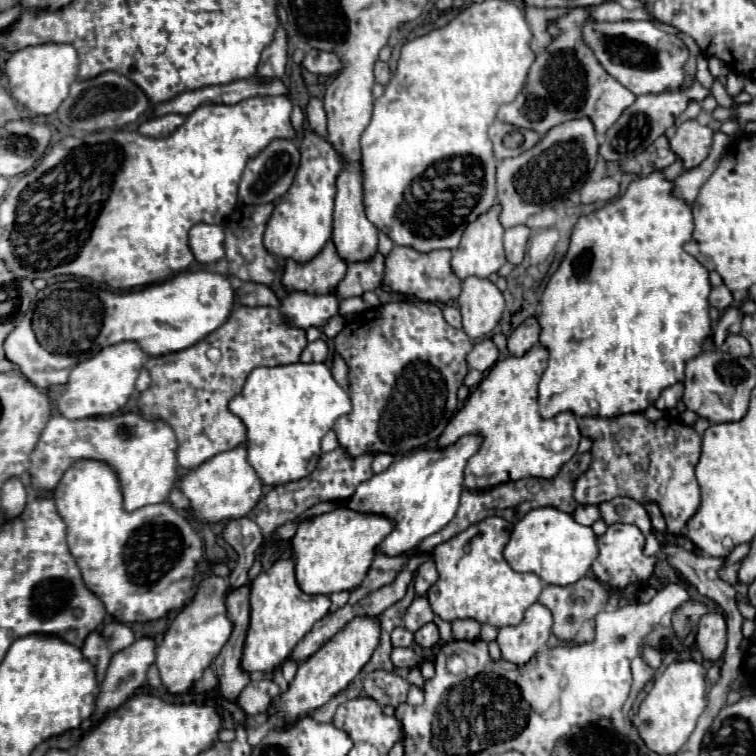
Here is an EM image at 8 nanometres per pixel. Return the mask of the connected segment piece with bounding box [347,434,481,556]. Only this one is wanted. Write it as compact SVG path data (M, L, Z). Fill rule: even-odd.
M463 436L445 450L409 452L395 460L385 472L359 484L355 494L347 500L347 508L361 514L379 514L393 522L391 534L377 546L385 556L401 556L415 550L427 536L439 532L457 512L459 496L463 492L463 468L467 460L479 450L479 436Z

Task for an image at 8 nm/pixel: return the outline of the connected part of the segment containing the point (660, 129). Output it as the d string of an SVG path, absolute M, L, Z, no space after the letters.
M695 82L691 88L687 90L671 90L671 92L661 92L661 94L643 94L637 96L635 104L631 104L631 108L627 108L619 120L607 130L601 146L599 146L599 156L605 162L623 162L629 160L631 156L643 152L645 148L649 148L659 136L663 136L675 122L675 114L681 114L687 104L691 100L695 102L703 102L707 96L711 96L711 92L707 88L703 88L699 82Z

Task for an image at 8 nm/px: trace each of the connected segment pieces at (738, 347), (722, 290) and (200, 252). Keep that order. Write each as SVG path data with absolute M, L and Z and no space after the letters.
M741 334L727 336L725 348L727 352L731 352L731 356L751 356L751 346L747 344L747 340Z
M721 284L721 286L713 286L711 288L711 294L709 294L709 304L713 306L713 308L717 308L719 312L723 312L729 304L733 302L733 298L731 298L731 292Z
M195 224L189 231L189 246L199 264L211 266L225 256L225 230L219 224Z

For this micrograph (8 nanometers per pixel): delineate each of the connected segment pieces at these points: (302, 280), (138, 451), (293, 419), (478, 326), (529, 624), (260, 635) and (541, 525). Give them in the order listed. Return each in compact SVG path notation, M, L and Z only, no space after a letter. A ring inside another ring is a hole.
M331 242L309 262L295 264L285 262L281 284L287 292L307 292L307 294L331 294L339 280L345 276L347 264L337 256Z
M61 414L53 416L31 454L29 482L35 490L55 490L65 470L79 460L105 462L119 478L123 492L123 508L133 512L137 508L159 504L167 500L169 490L175 484L177 468L177 440L173 430L161 420L151 422L141 414L119 414L107 418L69 420Z
M297 362L289 366L255 368L243 386L243 392L229 402L229 410L241 418L247 428L247 462L255 468L265 486L279 486L295 482L315 468L321 454L321 438L333 428L339 416L351 412L351 400L349 394L333 380L329 366Z
M469 276L463 280L459 294L459 310L463 318L463 330L469 338L479 340L487 336L501 320L505 308L503 294L489 280Z
M539 602L527 608L525 618L517 626L501 628L497 644L505 660L521 666L527 664L541 648L545 648L553 628L551 610Z
M277 560L269 570L261 572L255 580L251 580L251 622L245 638L245 648L241 656L241 668L245 672L265 672L273 674L287 656L295 650L295 646L311 632L317 620L321 620L329 612L329 596L317 594L307 596L301 592L295 580L295 562Z
M533 508L513 526L511 540L507 542L503 556L515 572L533 572L547 584L569 586L587 574L597 556L597 544L593 530L589 526L575 524L571 514L555 508Z

